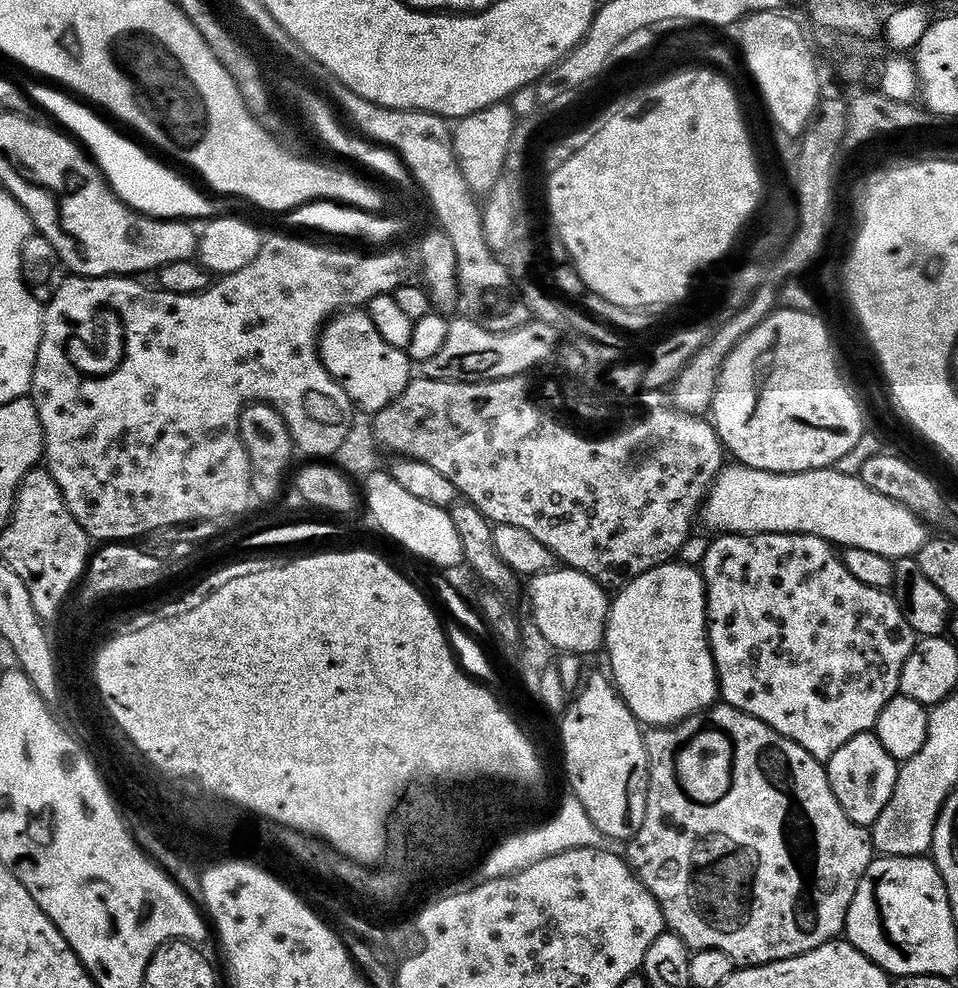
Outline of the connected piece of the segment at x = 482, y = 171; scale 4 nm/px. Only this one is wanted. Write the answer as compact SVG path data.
M507 103L491 104L477 112L471 112L455 121L452 133L452 149L456 152L456 161L460 163L466 182L473 193L487 194L502 178L504 159L510 144L511 131L518 119L517 113L508 109Z

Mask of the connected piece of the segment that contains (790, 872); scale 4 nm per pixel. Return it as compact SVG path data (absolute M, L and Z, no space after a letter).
M717 702L676 724L649 727L645 731L644 741L648 755L646 815L642 818L642 826L638 826L636 833L626 842L626 859L642 886L646 886L646 890L650 890L650 894L654 894L659 902L667 931L678 934L678 938L682 938L689 949L722 950L722 954L730 954L736 966L794 958L837 939L843 933L846 914L850 910L850 898L854 898L854 890L866 866L874 859L872 833L865 825L855 824L844 813L842 806L838 806L838 798L834 798L834 790L830 790L828 769L821 761L802 750L798 742L766 726L766 722L723 702Z

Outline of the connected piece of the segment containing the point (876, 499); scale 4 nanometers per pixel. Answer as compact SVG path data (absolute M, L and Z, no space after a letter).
M739 462L725 463L708 488L698 520L712 534L805 532L841 549L874 550L874 554L889 558L915 557L930 536L924 529L925 521L906 506L870 490L859 475L842 474L835 466L805 472L767 472Z

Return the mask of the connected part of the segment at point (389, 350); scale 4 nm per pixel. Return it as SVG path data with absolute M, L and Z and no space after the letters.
M348 306L328 317L318 333L318 351L322 366L346 390L357 409L365 408L368 414L382 410L408 385L410 361L405 349L390 346L378 334L363 307Z

